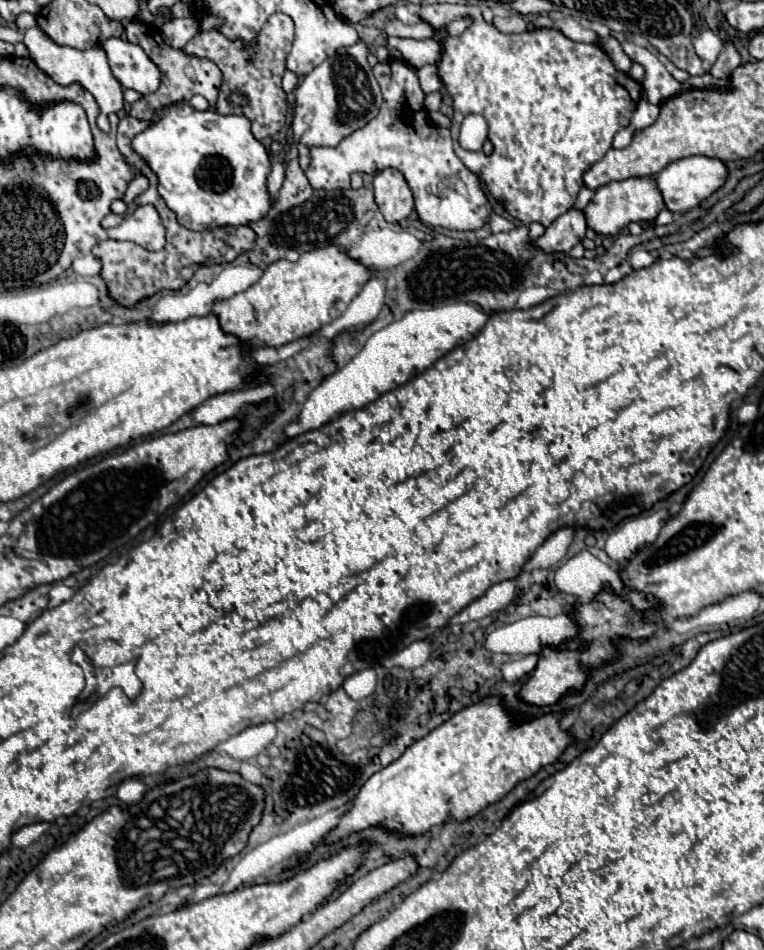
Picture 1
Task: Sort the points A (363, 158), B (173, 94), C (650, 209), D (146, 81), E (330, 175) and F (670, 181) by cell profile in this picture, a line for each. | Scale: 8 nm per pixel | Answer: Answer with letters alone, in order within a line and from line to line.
A E
B
C
D
F

